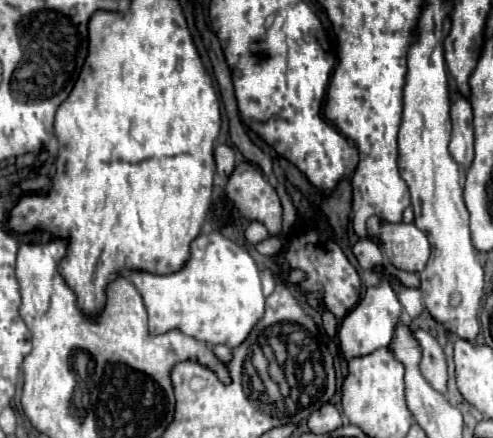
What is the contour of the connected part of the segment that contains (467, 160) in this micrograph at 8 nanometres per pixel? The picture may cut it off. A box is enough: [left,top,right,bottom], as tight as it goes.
[449,92,475,170]

